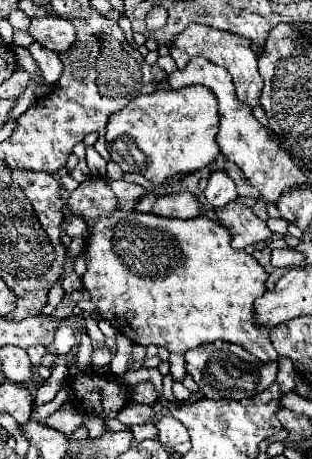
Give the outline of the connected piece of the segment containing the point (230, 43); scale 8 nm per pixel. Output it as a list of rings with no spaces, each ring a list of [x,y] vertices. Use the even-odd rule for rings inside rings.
[[[193,22],[181,34],[177,34],[173,38],[173,42],[171,42],[171,56],[177,62],[177,68],[183,68],[187,64],[187,60],[197,56],[197,54],[205,56],[213,64],[223,66],[225,70],[229,70],[229,74],[233,76],[233,84],[237,88],[237,98],[241,102],[249,104],[251,108],[259,104],[259,96],[261,96],[261,88],[263,88],[263,78],[257,72],[257,56],[253,54],[251,42],[247,38]]]

